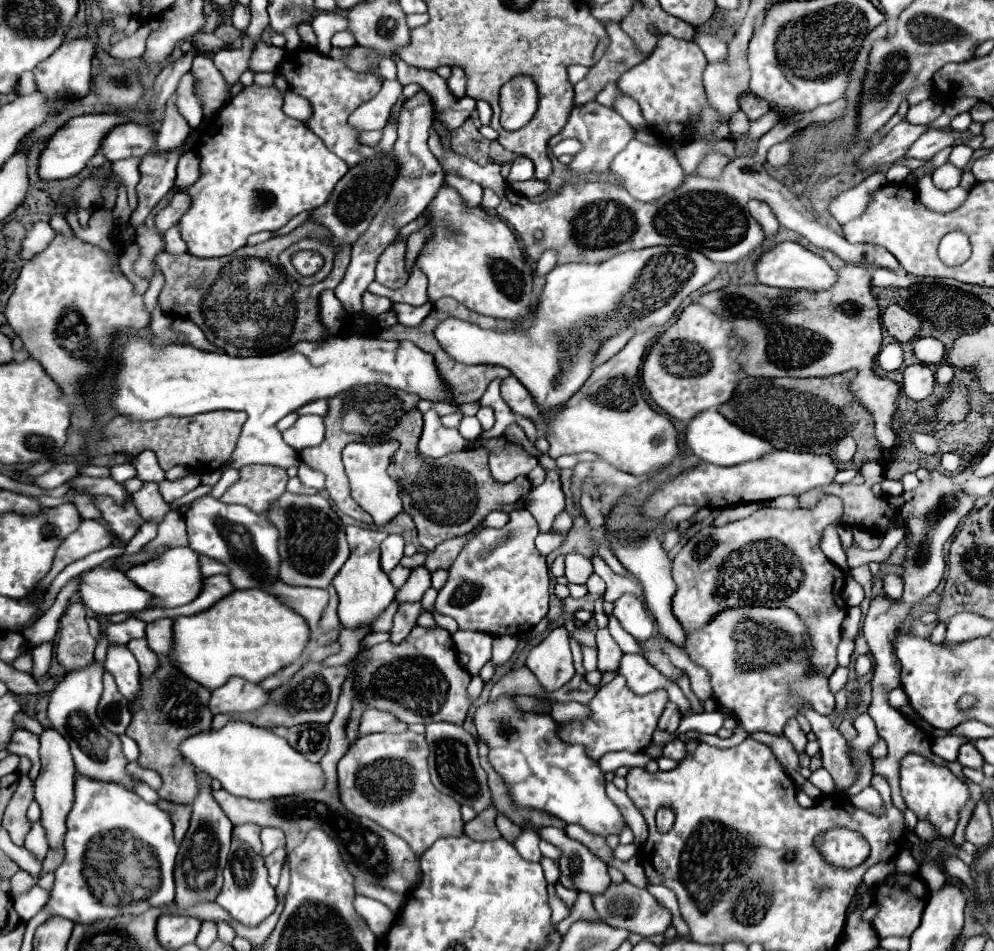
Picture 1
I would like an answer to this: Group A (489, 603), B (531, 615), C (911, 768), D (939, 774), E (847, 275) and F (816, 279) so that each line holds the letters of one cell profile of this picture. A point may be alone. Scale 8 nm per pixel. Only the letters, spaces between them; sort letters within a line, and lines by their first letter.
A B
C D
E
F

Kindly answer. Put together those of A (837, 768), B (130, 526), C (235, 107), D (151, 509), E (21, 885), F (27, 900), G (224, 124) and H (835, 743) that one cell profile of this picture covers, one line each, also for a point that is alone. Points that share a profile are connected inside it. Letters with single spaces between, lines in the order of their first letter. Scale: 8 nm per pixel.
A H
B
C G
D
E
F

